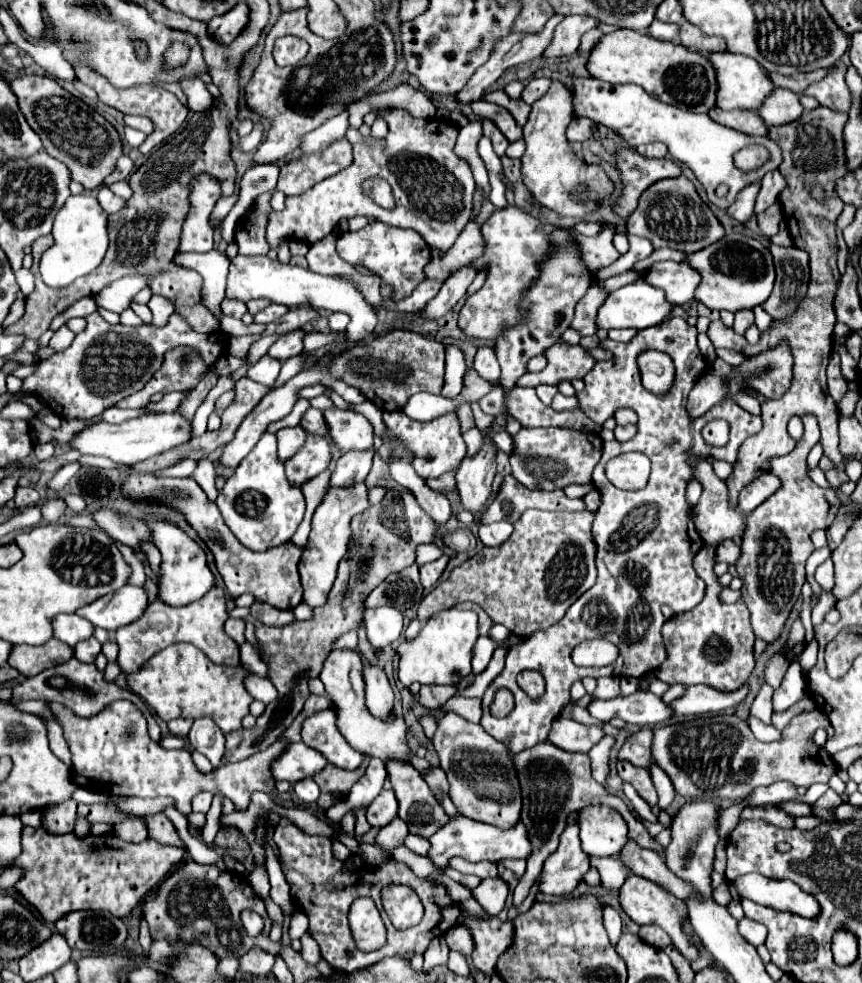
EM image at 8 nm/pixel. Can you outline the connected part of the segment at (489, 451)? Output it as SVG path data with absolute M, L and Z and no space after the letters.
M504 399L502 413L494 417L490 431L484 433L482 447L476 455L466 457L456 473L456 489L460 493L462 505L470 513L484 513L484 503L492 493L492 481L496 475L496 445L492 435L506 429L508 403Z

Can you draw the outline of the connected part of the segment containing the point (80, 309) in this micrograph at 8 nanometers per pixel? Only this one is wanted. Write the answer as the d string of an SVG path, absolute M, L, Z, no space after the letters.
M82 297L82 299L78 299L76 303L72 303L66 311L62 311L60 315L54 317L54 321L52 321L52 329L56 331L58 327L66 325L68 319L72 319L72 317L86 317L86 315L90 315L92 311L96 311L94 297Z

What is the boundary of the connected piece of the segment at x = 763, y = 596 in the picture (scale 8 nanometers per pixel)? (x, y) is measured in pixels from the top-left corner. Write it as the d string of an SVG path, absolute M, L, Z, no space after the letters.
M804 415L802 421L804 435L800 441L796 441L792 453L770 459L770 473L774 473L782 485L772 497L768 497L748 515L740 545L742 553L736 561L736 571L742 579L742 601L750 611L752 629L756 637L762 637L766 641L778 637L788 613L800 597L800 589L806 581L804 565L814 551L810 533L816 529L828 529L840 505L834 491L818 487L806 475L806 457L810 449L820 441L820 429L814 415Z

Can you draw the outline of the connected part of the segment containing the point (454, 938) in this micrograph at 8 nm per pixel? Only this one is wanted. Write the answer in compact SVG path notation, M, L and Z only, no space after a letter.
M466 925L452 927L450 931L446 931L444 939L446 939L450 949L460 951L462 955L470 955L474 951L474 939L472 939L472 933L470 933L470 929Z

